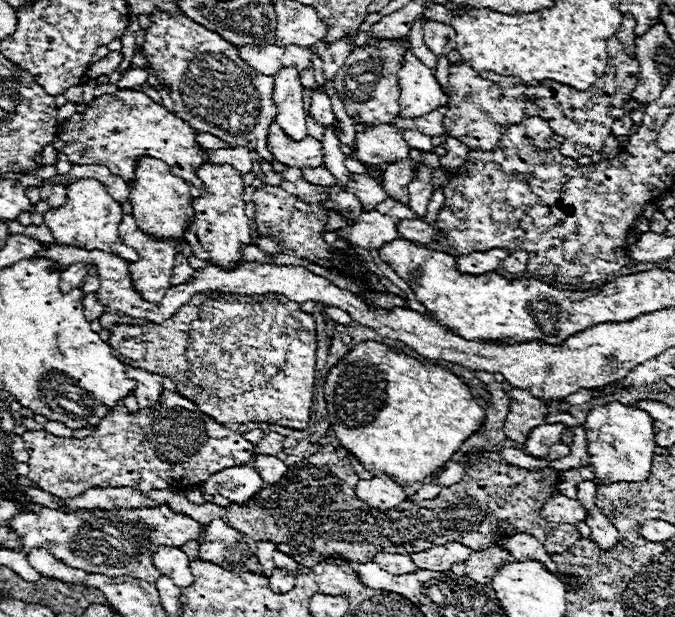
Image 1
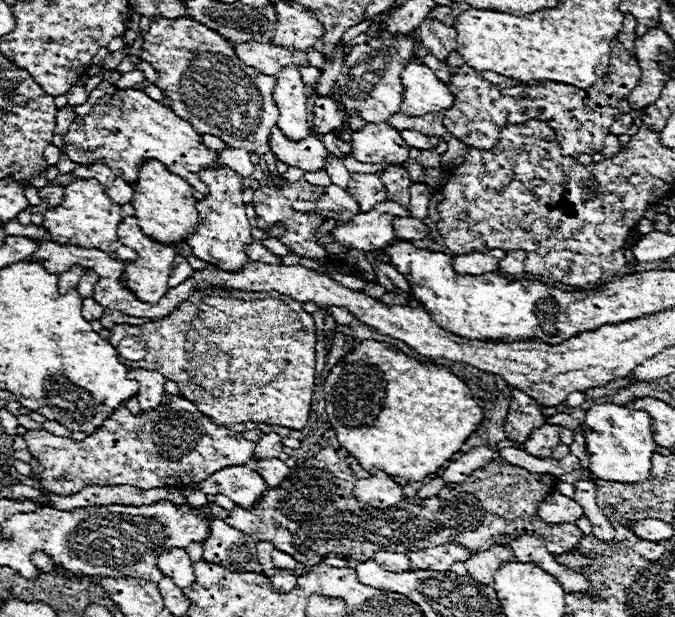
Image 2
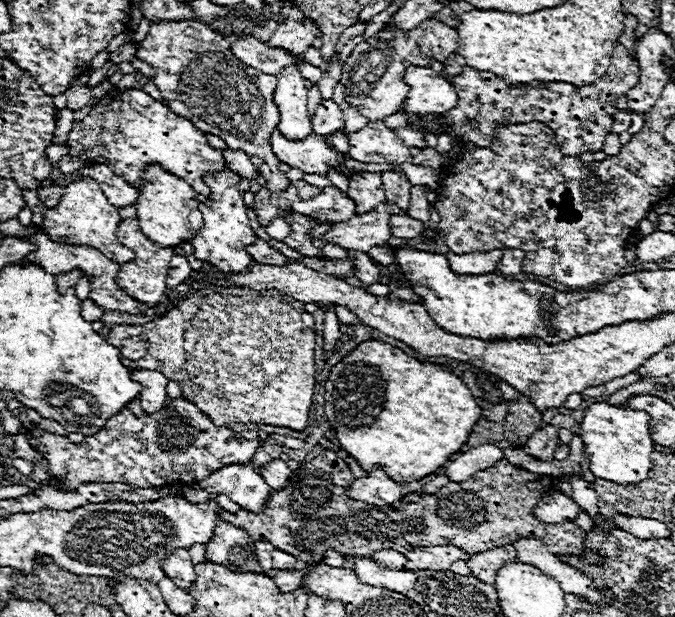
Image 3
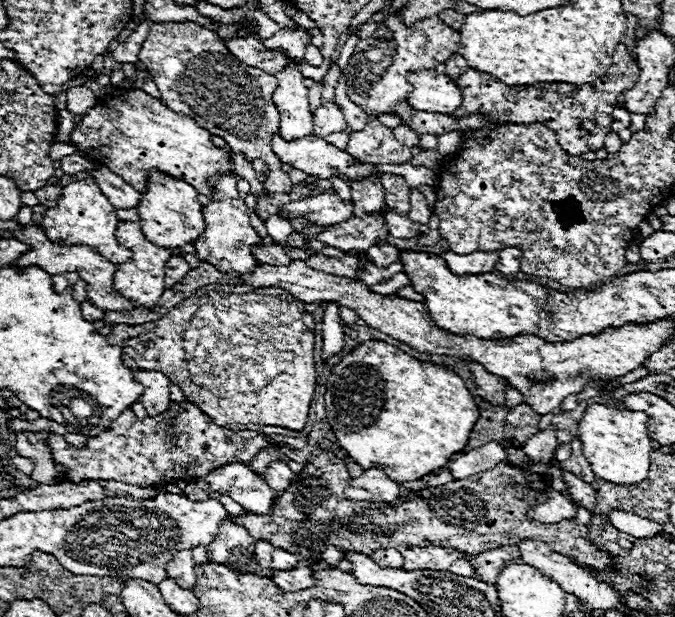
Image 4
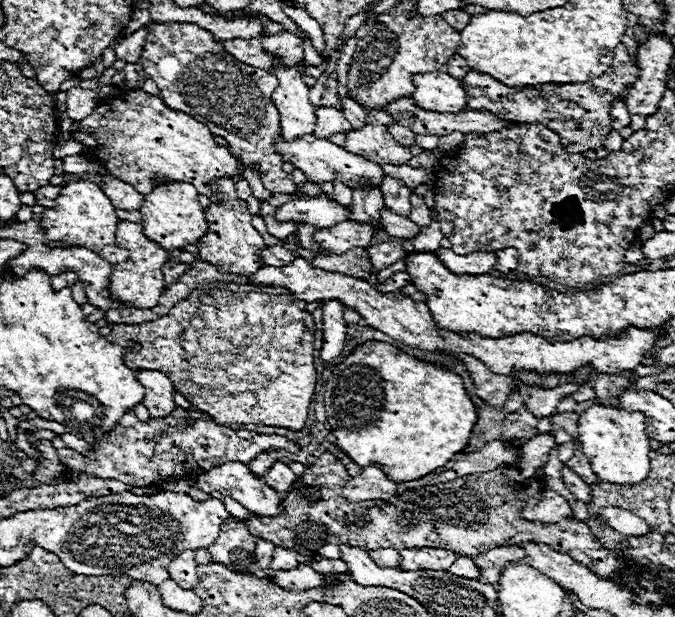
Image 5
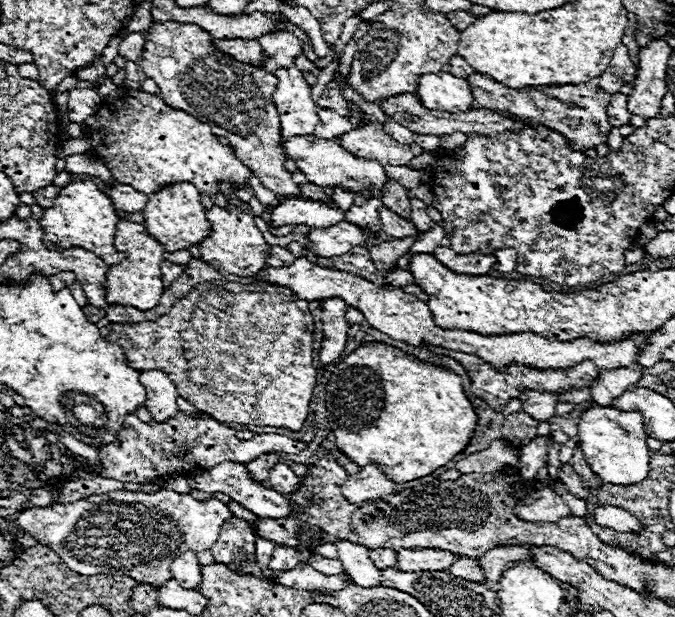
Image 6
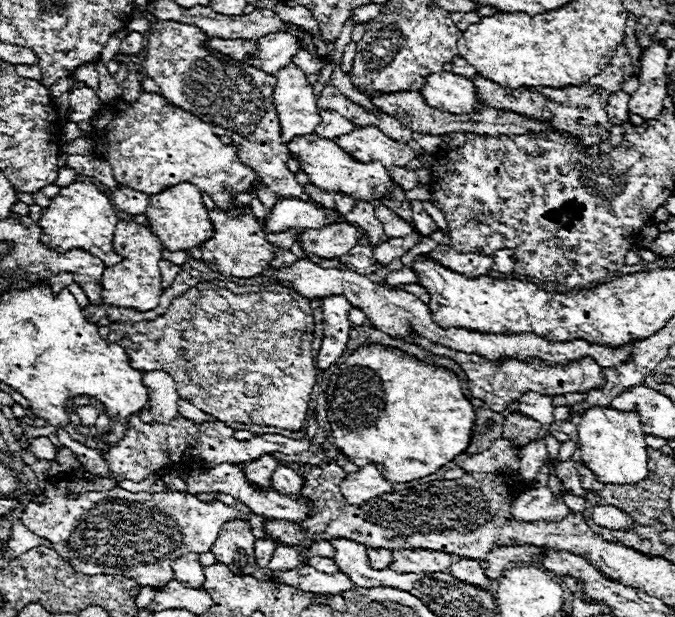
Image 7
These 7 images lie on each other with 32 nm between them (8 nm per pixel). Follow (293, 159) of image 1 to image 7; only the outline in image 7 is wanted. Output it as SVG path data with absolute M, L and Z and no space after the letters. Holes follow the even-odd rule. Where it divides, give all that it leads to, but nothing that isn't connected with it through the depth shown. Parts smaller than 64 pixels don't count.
M308 134L290 140L286 146L290 150L290 156L300 162L300 168L310 178L310 182L326 192L340 190L344 194L350 194L354 198L364 198L368 202L374 198L382 198L390 192L392 178L388 176L386 168L380 162L358 162L332 140L324 140L324 138L316 138L314 134Z

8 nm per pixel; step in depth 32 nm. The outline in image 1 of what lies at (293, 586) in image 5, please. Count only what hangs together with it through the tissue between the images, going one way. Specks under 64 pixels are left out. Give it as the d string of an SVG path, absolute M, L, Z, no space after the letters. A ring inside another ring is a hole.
M276 570L270 578L268 578L268 586L272 592L288 592L292 590L294 586L294 576L288 574L288 572L282 572L282 570Z

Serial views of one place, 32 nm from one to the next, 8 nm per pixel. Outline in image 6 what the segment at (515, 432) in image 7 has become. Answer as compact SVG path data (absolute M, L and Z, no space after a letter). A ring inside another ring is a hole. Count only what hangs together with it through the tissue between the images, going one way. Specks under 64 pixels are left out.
M518 410L504 418L502 438L508 440L512 446L522 448L526 442L530 442L536 436L536 426L538 426L536 418L532 418L524 410Z

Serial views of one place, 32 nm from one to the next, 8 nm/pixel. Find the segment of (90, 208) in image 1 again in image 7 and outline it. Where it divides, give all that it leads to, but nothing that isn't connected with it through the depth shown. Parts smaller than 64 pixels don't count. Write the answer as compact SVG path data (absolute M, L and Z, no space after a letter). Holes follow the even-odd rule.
M74 182L66 188L60 188L58 196L52 198L52 204L42 210L42 218L38 220L42 228L42 244L56 252L66 252L72 248L82 248L98 258L106 266L114 266L122 260L120 254L114 252L112 238L118 224L118 214L112 206L112 200L100 192L92 182Z

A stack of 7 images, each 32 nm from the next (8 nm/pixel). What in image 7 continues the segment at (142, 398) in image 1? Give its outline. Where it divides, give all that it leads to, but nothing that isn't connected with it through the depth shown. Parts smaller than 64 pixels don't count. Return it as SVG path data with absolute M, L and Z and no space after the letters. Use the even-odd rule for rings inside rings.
M162 370L142 374L142 384L148 390L148 410L156 422L168 424L178 414L176 382Z

